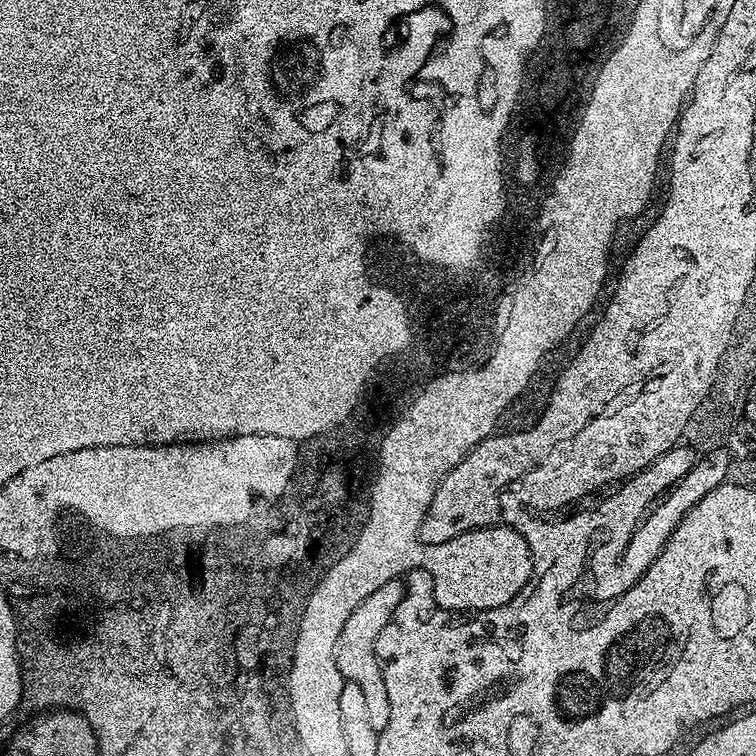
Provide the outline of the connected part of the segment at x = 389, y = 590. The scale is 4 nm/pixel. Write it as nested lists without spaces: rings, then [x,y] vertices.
[[[391,580],[384,583],[382,586],[378,586],[378,590],[374,590],[374,594],[368,595],[366,598],[362,598],[362,602],[358,602],[358,606],[354,606],[354,610],[350,614],[350,618],[346,618],[346,626],[342,630],[342,634],[338,634],[339,638],[348,638],[347,641],[341,641],[338,647],[334,650],[334,658],[336,659],[336,665],[338,670],[342,671],[344,666],[354,666],[354,676],[360,678],[362,682],[366,684],[372,684],[372,686],[366,686],[366,694],[362,694],[366,702],[366,712],[364,720],[366,724],[369,724],[373,728],[373,733],[379,734],[381,730],[386,726],[389,714],[389,702],[386,698],[386,682],[382,678],[380,673],[380,663],[378,658],[348,658],[344,656],[344,652],[350,652],[350,650],[356,650],[362,654],[364,650],[365,638],[372,638],[372,636],[378,636],[382,634],[382,626],[386,626],[386,622],[390,622],[390,618],[394,614],[394,610],[398,608],[398,602],[404,596],[404,580]]]

